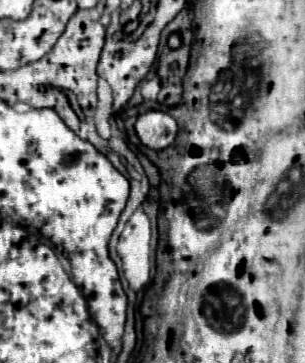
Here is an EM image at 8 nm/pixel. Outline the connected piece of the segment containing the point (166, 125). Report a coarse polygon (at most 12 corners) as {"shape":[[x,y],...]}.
{"shape":[[149,110],[135,122],[139,140],[153,150],[175,142],[171,114]]}

